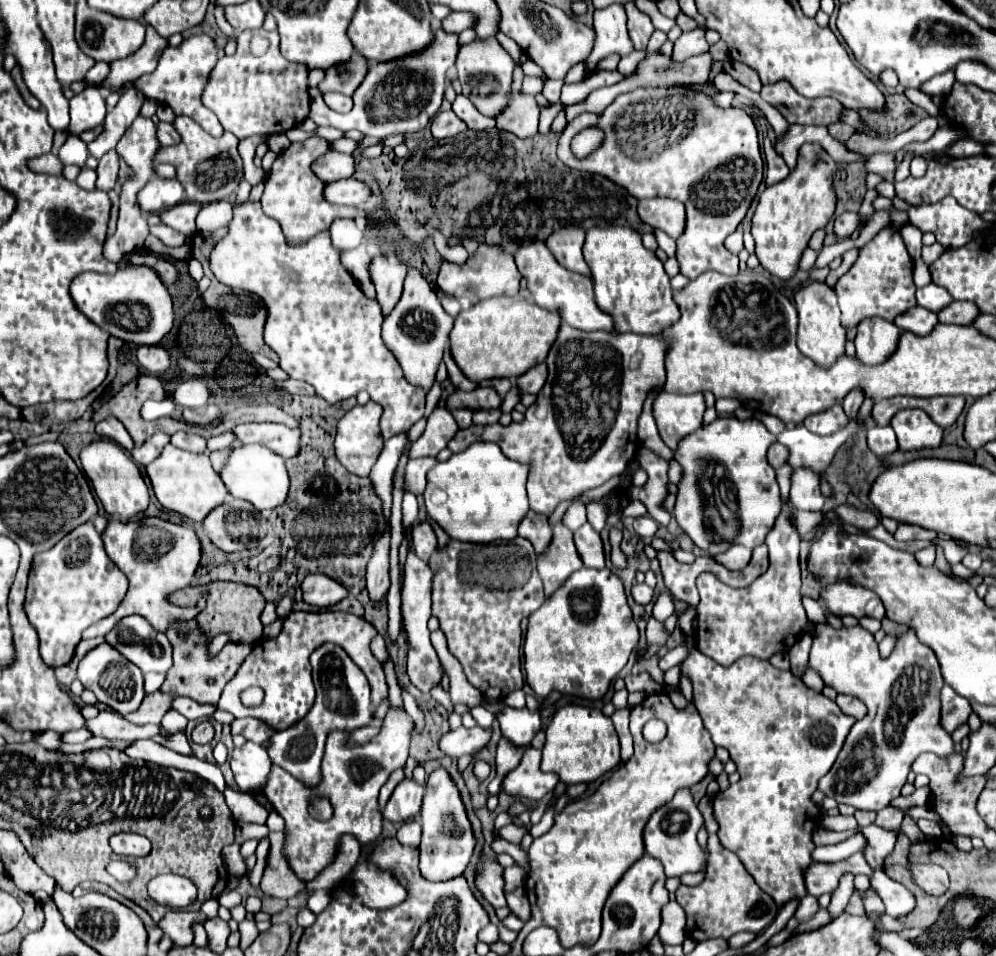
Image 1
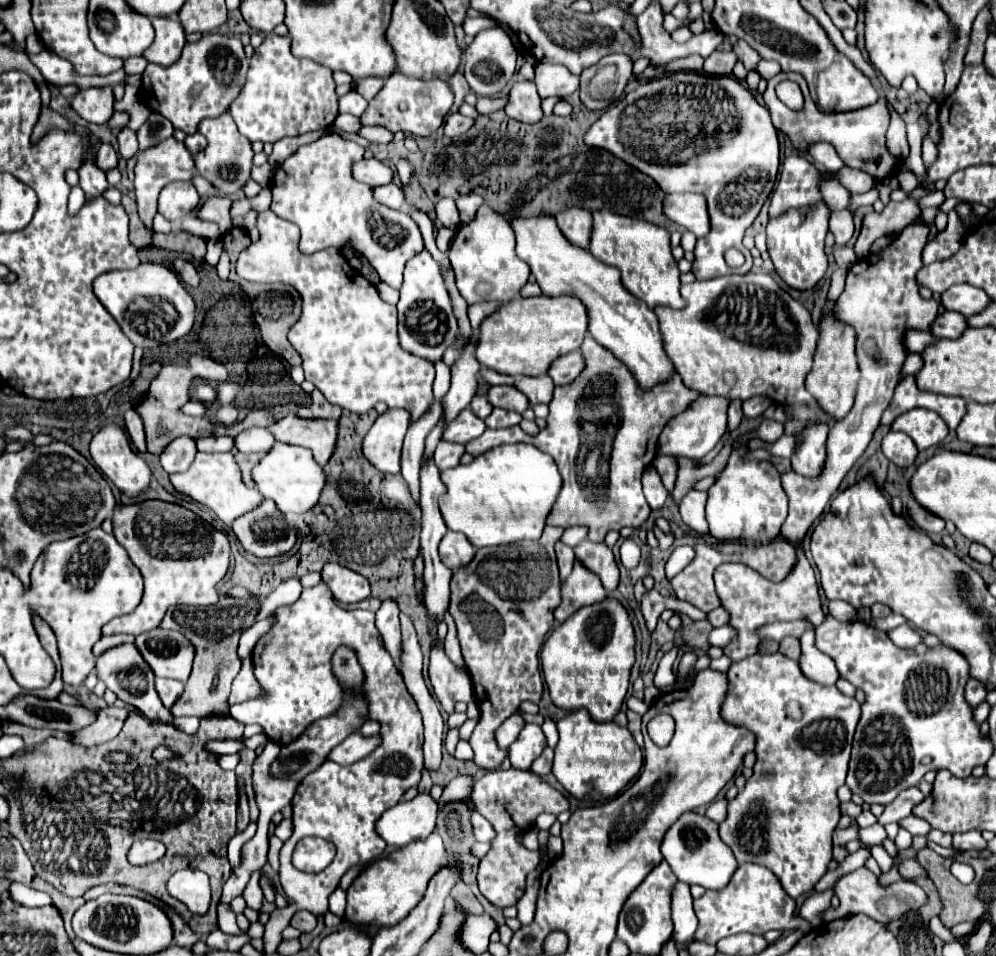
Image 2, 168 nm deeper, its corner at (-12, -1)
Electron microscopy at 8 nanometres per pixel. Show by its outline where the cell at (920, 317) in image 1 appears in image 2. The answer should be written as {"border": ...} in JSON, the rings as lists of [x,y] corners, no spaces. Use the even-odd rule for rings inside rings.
{"border":[[[946,311],[942,315],[936,317],[936,323],[932,325],[932,333],[940,339],[940,337],[946,337],[946,339],[958,339],[962,337],[962,333],[968,329],[968,323],[966,323],[966,317],[958,311]]]}

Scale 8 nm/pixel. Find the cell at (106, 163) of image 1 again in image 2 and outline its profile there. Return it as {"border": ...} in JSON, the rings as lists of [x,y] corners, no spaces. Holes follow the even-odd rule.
{"border":[[[126,125],[118,133],[118,149],[124,159],[130,159],[138,151],[138,141],[136,141],[136,131],[128,129]]]}

